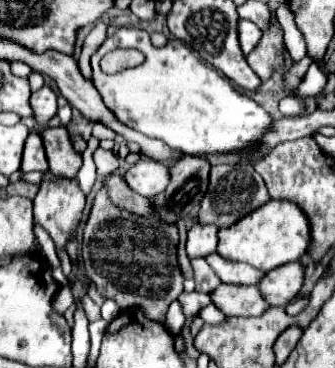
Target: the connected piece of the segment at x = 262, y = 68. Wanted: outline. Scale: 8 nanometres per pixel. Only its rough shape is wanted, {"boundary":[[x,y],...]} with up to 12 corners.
{"boundary":[[271,22],[247,56],[265,82],[283,66],[283,30]]}

